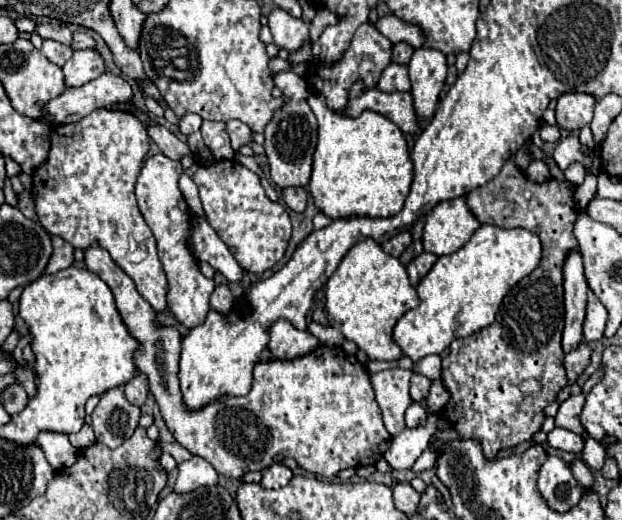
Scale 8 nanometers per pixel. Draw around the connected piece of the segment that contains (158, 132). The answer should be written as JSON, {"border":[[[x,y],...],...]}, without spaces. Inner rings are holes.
{"border":[[[148,127],[148,135],[156,141],[156,145],[160,147],[160,151],[164,155],[168,155],[170,159],[182,159],[184,155],[190,155],[190,149],[184,141],[176,139],[166,127]]]}

